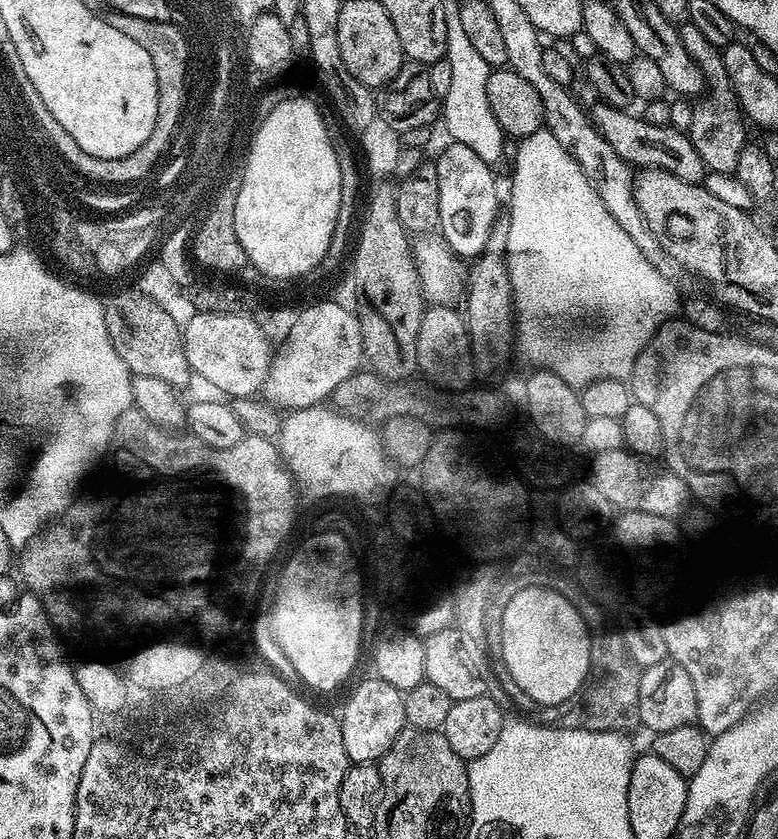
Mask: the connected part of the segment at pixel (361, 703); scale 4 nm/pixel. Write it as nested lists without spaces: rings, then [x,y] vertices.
[[[379,678],[364,680],[348,696],[344,704],[344,713],[339,713],[338,719],[342,730],[342,742],[346,746],[346,754],[352,764],[370,764],[379,761],[380,757],[394,746],[394,738],[406,727],[404,722],[404,693],[399,692],[390,682],[382,682]]]

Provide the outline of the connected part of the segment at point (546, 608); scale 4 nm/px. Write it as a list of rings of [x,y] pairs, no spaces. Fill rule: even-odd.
[[[545,587],[520,589],[507,603],[506,610],[502,613],[502,658],[506,670],[539,706],[546,704],[564,706],[579,693],[584,681],[588,679],[593,639],[593,633],[588,631],[587,624],[583,622],[583,614],[554,589]]]

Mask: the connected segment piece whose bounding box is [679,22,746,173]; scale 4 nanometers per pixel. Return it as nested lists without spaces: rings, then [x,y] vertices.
[[[690,23],[679,25],[682,46],[686,46],[686,54],[694,58],[698,70],[704,75],[706,91],[695,101],[692,110],[692,125],[687,136],[692,140],[695,150],[701,155],[708,172],[735,173],[738,166],[738,154],[745,146],[744,128],[746,121],[737,105],[736,96],[730,87],[730,78],[726,74],[724,54],[714,46],[698,30],[698,26]]]

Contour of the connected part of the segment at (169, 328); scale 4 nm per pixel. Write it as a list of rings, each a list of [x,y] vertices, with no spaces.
[[[126,294],[106,306],[106,330],[114,350],[118,350],[122,362],[133,376],[162,378],[162,382],[177,386],[187,382],[190,369],[186,362],[181,328],[173,323],[166,310],[156,307],[154,312],[140,295],[136,298],[134,294]]]

